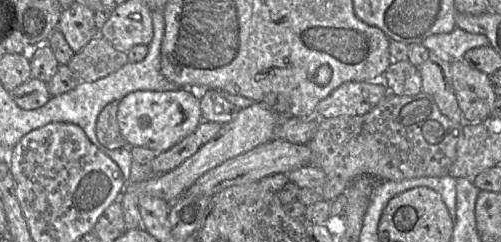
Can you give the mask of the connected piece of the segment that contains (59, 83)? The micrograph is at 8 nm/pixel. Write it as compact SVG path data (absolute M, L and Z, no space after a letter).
M100 34L93 37L79 52L75 53L68 63L59 65L55 75L47 82L47 88L51 96L57 96L68 92L78 85L94 82L116 72L128 63L127 53L116 50Z

